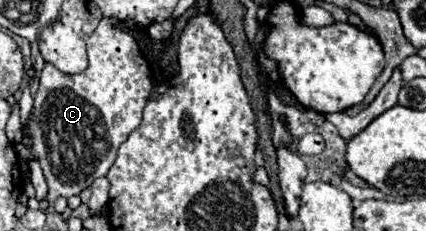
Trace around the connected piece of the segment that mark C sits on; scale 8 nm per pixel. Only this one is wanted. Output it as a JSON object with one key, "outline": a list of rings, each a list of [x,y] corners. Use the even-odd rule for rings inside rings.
{"outline":[[[102,18],[96,26],[94,34],[88,38],[88,68],[80,74],[68,76],[62,74],[52,64],[46,64],[40,72],[40,86],[38,94],[34,98],[34,106],[30,112],[30,120],[26,126],[26,132],[32,140],[32,146],[20,144],[22,154],[20,160],[38,160],[42,166],[42,172],[48,182],[48,214],[54,214],[54,202],[58,196],[70,198],[74,194],[80,194],[84,188],[88,188],[96,178],[106,176],[110,166],[116,160],[118,146],[134,132],[134,128],[142,122],[142,110],[146,106],[146,100],[150,96],[154,86],[152,82],[152,69],[147,58],[140,52],[140,46],[136,38],[122,28],[118,28],[116,18]]]}

